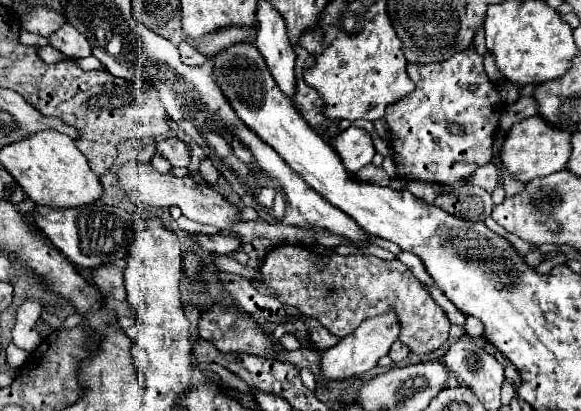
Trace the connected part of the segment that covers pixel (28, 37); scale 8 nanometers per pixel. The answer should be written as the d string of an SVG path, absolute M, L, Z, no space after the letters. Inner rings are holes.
M26 30L20 32L20 42L30 44L30 46L48 46L50 44L44 36L38 36L38 34L32 34L32 32L26 32Z

